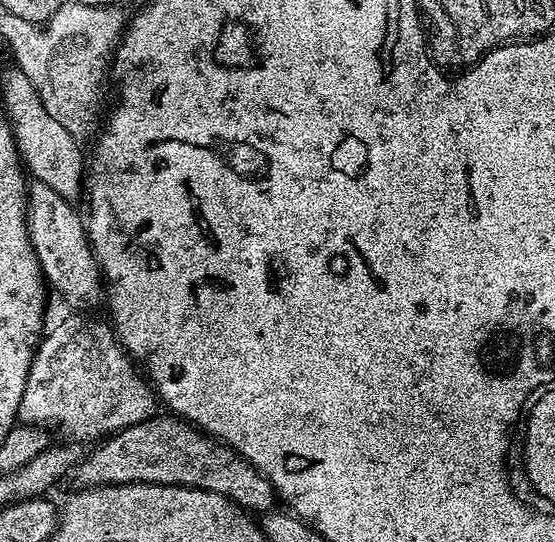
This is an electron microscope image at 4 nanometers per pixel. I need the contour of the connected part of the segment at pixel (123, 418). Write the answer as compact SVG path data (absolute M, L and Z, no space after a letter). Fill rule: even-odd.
M70 314L67 320L60 321L51 332L49 329L41 337L34 361L28 370L28 382L24 386L24 398L18 411L21 423L58 428L62 435L59 437L70 442L99 441L128 426L149 420L160 408L155 389L140 375L130 353L114 335L113 327L109 323L101 324L100 321L89 318L86 314Z

